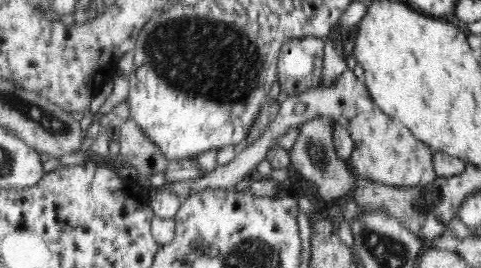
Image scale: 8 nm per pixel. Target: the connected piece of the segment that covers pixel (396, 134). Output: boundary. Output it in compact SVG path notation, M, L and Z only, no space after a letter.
M347 69L329 87L311 88L296 96L286 98L264 132L250 144L241 146L228 164L217 165L203 177L167 182L159 188L172 191L183 200L195 192L208 188L234 188L250 172L255 172L260 161L266 159L266 153L275 144L275 139L285 135L291 128L299 128L299 125L320 116L330 117L336 125L345 127L349 132L355 148L347 162L352 173L358 177L395 187L427 187L437 179L438 175L435 173L432 162L433 149L415 138L406 125L387 115L372 100L358 70Z

